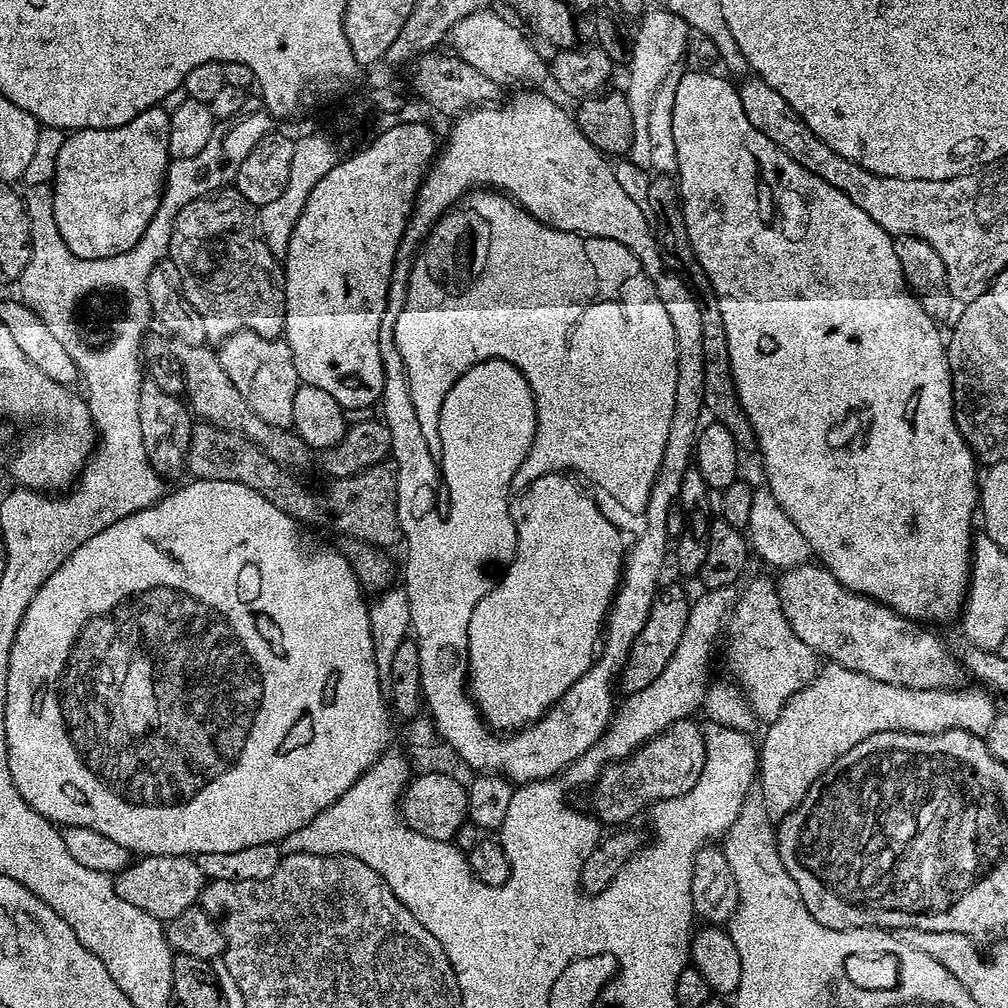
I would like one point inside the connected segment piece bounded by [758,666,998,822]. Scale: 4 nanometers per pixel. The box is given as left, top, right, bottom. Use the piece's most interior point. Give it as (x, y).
(838, 708)

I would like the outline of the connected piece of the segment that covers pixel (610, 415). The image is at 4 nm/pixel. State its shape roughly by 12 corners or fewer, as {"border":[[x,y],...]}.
{"border":[[503,192],[440,217],[392,337],[426,446],[505,360],[511,487],[648,511],[674,322],[629,248]]}

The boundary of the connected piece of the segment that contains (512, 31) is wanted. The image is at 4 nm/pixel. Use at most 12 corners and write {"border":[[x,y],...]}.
{"border":[[493,10],[466,14],[446,35],[451,51],[507,86],[540,60]]}

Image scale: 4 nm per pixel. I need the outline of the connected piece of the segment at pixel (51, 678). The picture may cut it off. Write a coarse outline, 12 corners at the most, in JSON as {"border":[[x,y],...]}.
{"border":[[238,482],[94,534],[10,650],[18,794],[285,840],[388,746],[351,559]]}

